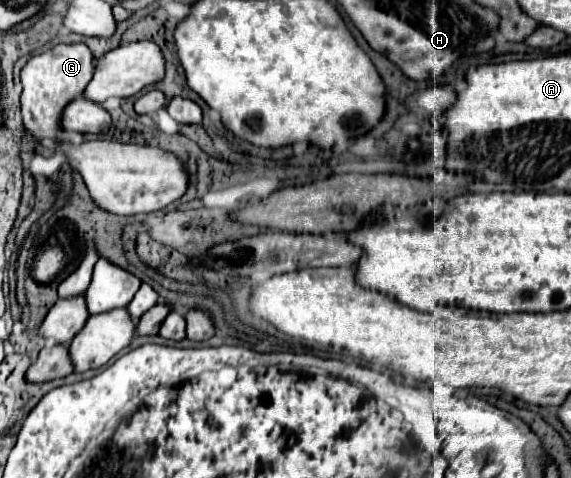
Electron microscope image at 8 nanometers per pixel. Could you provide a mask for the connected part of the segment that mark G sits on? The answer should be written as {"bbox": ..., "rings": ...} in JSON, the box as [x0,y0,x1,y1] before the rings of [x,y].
{"bbox":[20,43,94,139],"rings":[[[58,43],[52,49],[32,55],[20,71],[22,119],[34,139],[54,139],[60,129],[60,113],[68,101],[82,95],[94,73],[94,55],[84,43]]]}

